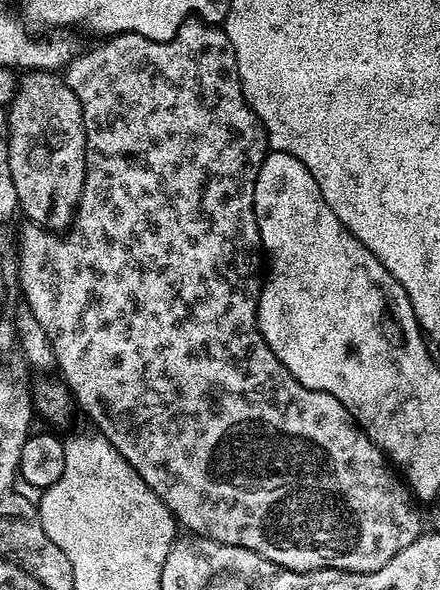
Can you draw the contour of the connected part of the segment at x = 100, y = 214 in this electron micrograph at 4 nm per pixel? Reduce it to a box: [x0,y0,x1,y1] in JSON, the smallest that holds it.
[16,19,423,573]

